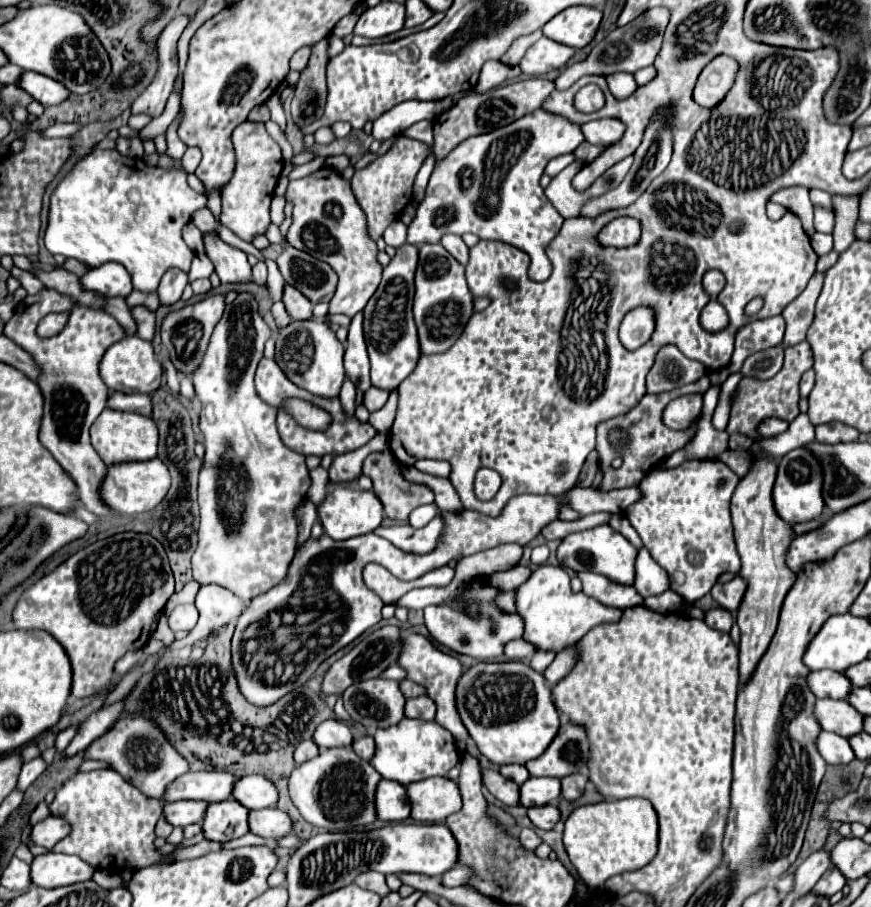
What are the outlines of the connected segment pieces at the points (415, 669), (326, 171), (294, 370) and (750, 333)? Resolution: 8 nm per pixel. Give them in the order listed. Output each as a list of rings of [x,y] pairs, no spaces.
[[[410,633],[410,635],[402,637],[402,651],[400,651],[396,663],[400,667],[404,667],[406,679],[410,679],[418,685],[424,685],[428,691],[428,697],[436,701],[436,707],[438,707],[436,723],[440,723],[444,729],[448,729],[456,741],[466,745],[470,741],[470,735],[468,735],[468,731],[466,731],[466,727],[458,715],[458,709],[456,709],[456,685],[464,673],[464,667],[460,665],[460,661],[452,655],[438,651],[424,635]]]
[[[320,167],[308,177],[288,183],[286,201],[292,201],[292,225],[288,229],[288,245],[310,253],[328,263],[338,273],[338,289],[330,301],[330,313],[344,313],[354,317],[374,295],[382,265],[378,263],[378,247],[366,227],[366,215],[358,205],[350,181],[332,167]]]
[[[326,315],[324,319],[304,319],[304,321],[292,319],[290,325],[282,327],[276,333],[276,353],[274,353],[276,363],[292,383],[314,395],[334,397],[340,393],[344,381],[344,367],[342,367],[344,347],[338,341],[336,333],[328,327],[328,323],[338,321],[342,321],[342,315]]]
[[[782,315],[778,317],[768,317],[768,319],[756,319],[742,327],[736,335],[736,347],[732,359],[746,359],[756,351],[762,351],[766,347],[778,345],[784,337],[784,319]]]

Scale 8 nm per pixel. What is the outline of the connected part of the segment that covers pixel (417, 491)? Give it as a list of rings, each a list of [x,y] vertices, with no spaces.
[[[389,449],[378,451],[378,453],[370,453],[364,461],[364,475],[368,475],[374,483],[374,493],[378,495],[378,499],[384,505],[384,513],[392,519],[392,521],[400,521],[400,523],[408,523],[408,515],[412,509],[434,503],[434,493],[430,487],[426,485],[418,485],[408,481],[402,471],[400,471],[400,463],[394,461],[392,452]]]

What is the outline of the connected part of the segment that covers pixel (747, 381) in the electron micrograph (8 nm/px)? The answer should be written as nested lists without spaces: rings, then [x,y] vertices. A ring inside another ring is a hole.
[[[806,341],[794,345],[794,347],[788,347],[786,349],[786,357],[784,357],[784,367],[772,377],[772,379],[756,379],[756,377],[744,377],[740,381],[740,385],[736,387],[738,389],[738,395],[732,403],[732,411],[730,411],[730,421],[728,421],[728,427],[726,431],[731,434],[739,432],[752,439],[758,439],[756,437],[756,425],[766,419],[766,417],[780,417],[784,421],[794,421],[798,417],[798,401],[800,401],[800,393],[798,393],[798,381],[802,377],[804,371],[808,371],[812,367],[812,349]]]

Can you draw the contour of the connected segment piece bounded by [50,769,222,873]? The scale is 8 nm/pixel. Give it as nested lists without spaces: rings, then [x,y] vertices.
[[[98,769],[88,773],[76,773],[66,785],[62,785],[50,805],[50,813],[62,817],[70,823],[70,833],[62,841],[54,845],[54,853],[68,853],[78,855],[86,863],[102,871],[138,871],[148,865],[170,861],[184,861],[196,859],[212,851],[220,851],[222,843],[204,839],[198,845],[174,849],[172,853],[164,855],[154,845],[154,827],[162,813],[162,803],[144,795],[138,787],[128,783],[122,775],[114,769]]]

